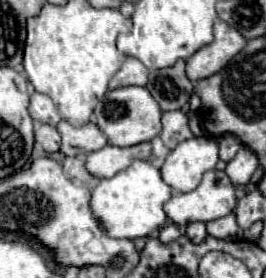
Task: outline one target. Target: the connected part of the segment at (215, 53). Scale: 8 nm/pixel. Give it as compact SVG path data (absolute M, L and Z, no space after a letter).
M214 22L214 40L202 46L186 60L186 76L196 82L208 78L222 70L242 48L246 46L246 38L240 32L234 32L226 22Z

